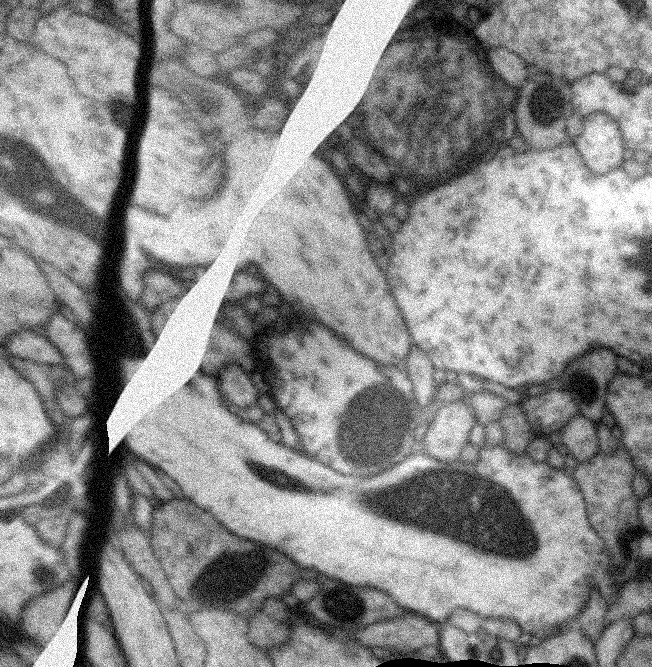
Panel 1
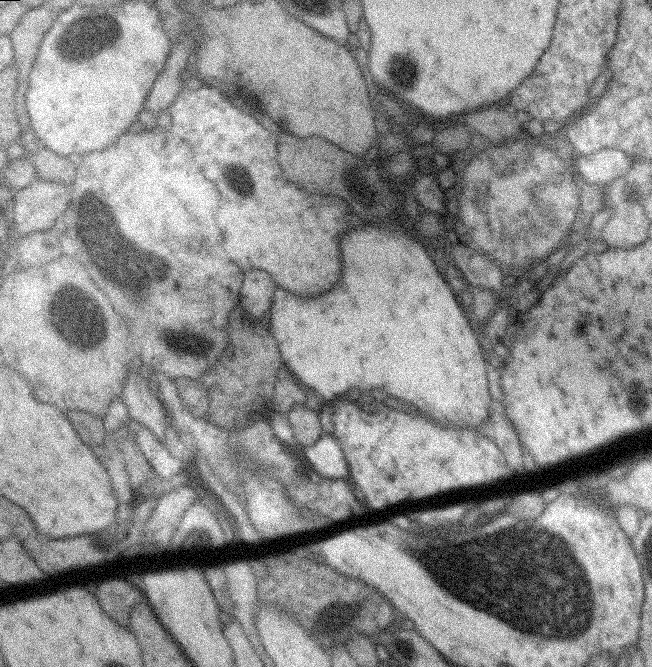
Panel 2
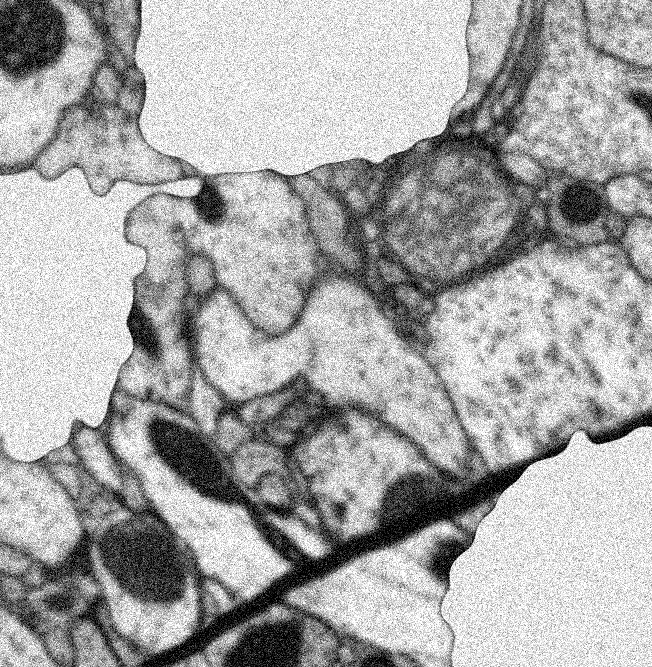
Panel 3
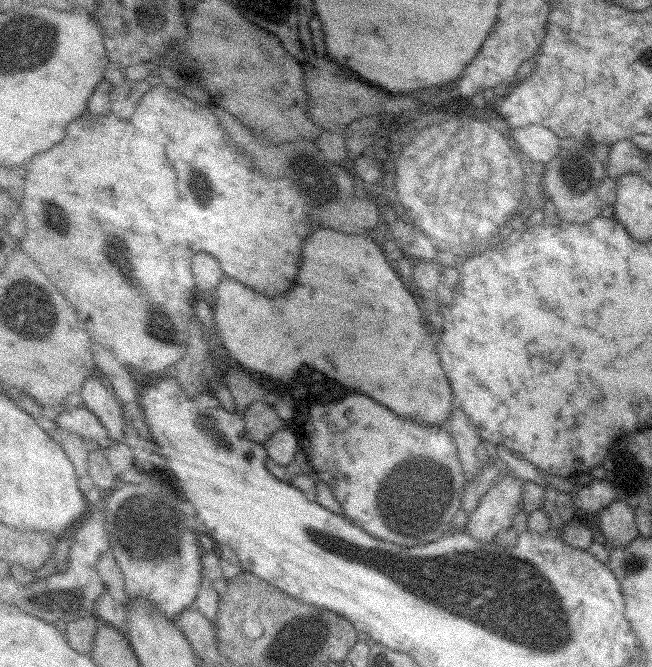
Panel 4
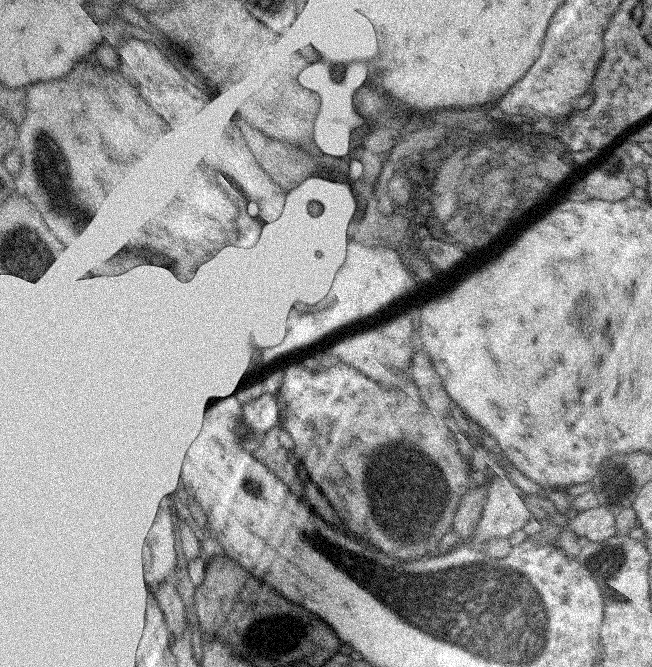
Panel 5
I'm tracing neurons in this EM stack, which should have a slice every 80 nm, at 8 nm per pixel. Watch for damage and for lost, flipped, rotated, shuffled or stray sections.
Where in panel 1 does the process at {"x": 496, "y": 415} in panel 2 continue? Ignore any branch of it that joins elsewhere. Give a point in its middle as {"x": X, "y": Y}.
{"x": 421, "y": 367}

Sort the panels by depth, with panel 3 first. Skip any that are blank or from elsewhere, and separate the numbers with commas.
3, 1, 4, 5, 2

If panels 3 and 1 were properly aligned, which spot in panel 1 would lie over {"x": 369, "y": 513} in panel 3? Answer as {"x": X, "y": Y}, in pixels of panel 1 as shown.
{"x": 327, "y": 423}

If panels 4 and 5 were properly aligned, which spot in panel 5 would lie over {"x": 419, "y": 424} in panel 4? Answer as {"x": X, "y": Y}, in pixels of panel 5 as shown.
{"x": 405, "y": 406}

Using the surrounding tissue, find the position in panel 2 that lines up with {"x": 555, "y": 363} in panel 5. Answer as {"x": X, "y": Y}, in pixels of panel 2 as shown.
{"x": 598, "y": 405}

